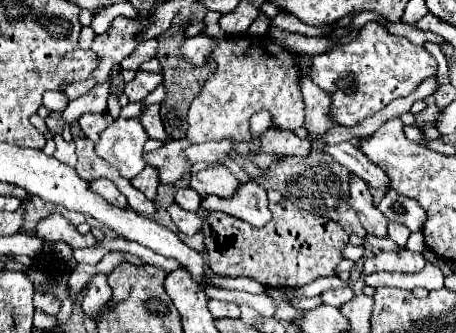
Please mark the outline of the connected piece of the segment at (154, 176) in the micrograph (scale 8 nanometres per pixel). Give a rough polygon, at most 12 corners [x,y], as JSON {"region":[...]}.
{"region":[[145,167],[133,181],[149,201],[155,201],[159,171]]}

